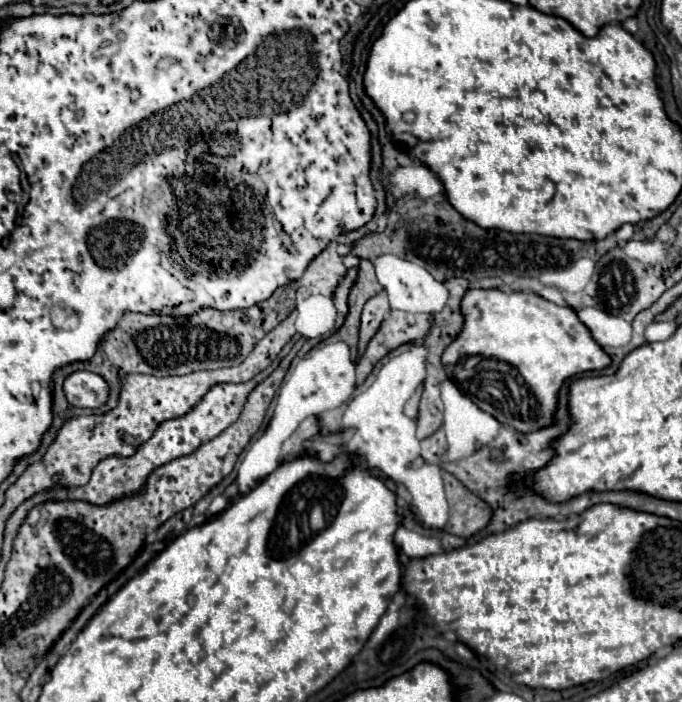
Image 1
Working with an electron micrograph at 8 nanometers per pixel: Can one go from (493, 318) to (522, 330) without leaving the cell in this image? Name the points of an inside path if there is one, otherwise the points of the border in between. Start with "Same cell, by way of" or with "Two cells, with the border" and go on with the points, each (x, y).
Same cell, by way of (508, 324)

